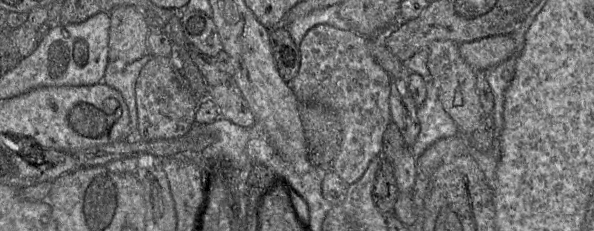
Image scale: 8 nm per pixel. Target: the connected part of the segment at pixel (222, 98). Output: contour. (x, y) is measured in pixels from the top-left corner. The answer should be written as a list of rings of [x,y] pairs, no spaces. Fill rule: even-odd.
[[[231,83],[209,87],[209,98],[217,105],[220,115],[243,128],[251,128],[256,122],[247,101]]]

